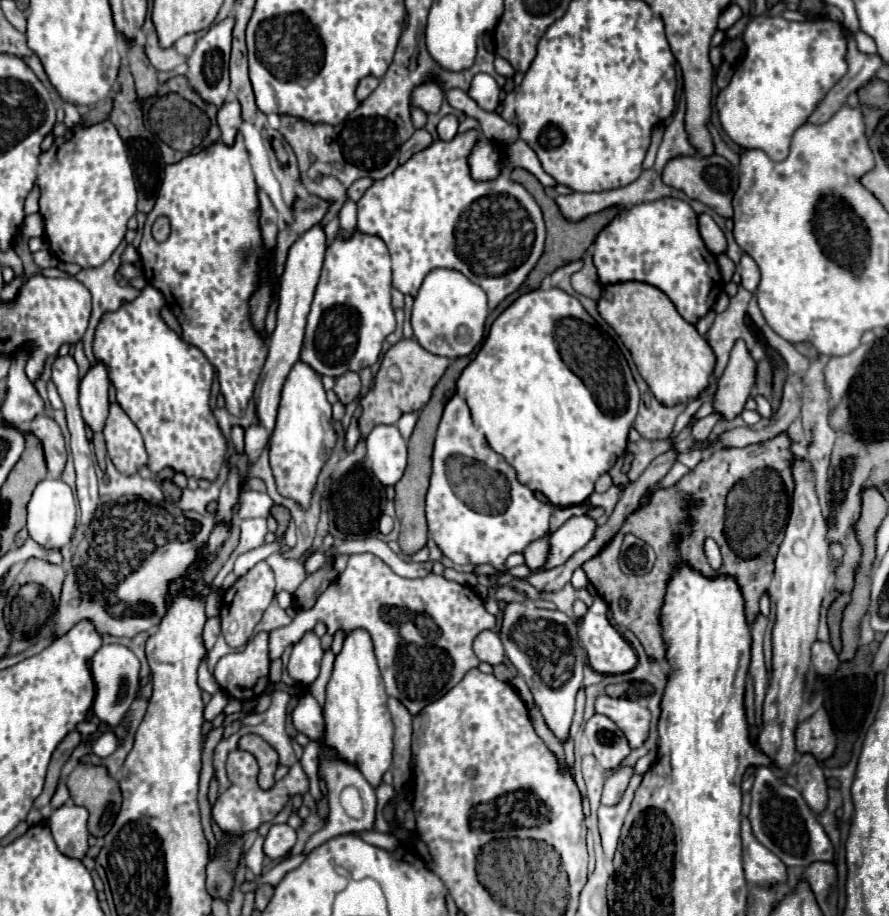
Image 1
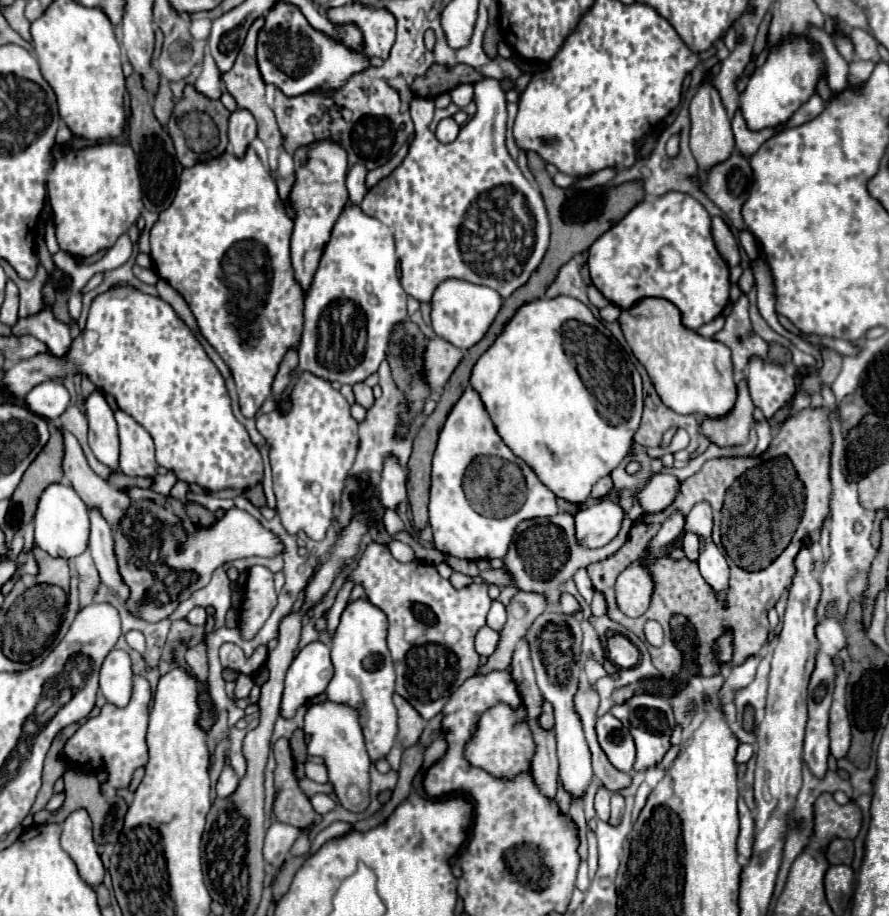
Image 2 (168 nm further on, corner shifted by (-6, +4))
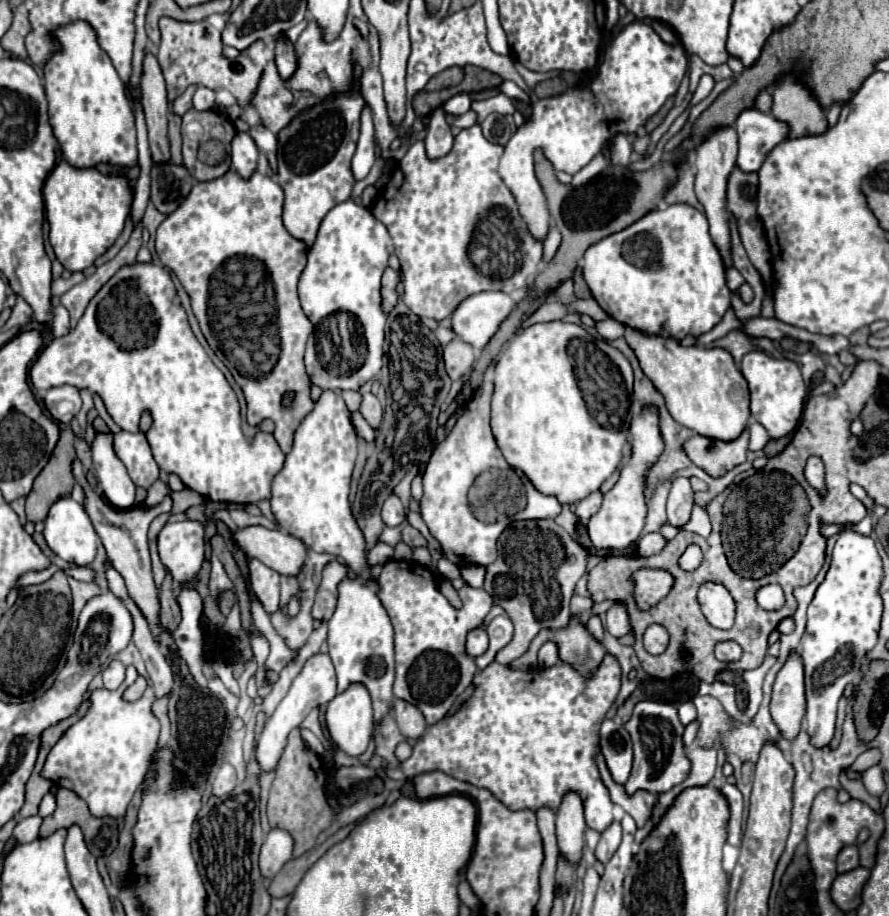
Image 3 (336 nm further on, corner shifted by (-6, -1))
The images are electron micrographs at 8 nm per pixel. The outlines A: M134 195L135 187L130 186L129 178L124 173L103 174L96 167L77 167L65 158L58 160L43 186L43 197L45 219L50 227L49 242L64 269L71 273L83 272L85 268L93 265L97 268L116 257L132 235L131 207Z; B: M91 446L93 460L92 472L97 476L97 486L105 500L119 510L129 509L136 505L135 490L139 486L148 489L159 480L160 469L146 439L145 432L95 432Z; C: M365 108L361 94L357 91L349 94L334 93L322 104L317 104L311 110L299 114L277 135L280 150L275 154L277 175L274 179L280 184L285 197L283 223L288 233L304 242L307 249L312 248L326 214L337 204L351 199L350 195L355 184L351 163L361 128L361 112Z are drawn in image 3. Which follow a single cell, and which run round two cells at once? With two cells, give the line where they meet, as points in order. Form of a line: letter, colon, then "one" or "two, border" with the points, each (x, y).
A: two, border (130, 215), (125, 220), (121, 232), (113, 243), (93, 262), (94, 264)
B: two, border (115, 434), (113, 436), (113, 450), (136, 487)
C: one

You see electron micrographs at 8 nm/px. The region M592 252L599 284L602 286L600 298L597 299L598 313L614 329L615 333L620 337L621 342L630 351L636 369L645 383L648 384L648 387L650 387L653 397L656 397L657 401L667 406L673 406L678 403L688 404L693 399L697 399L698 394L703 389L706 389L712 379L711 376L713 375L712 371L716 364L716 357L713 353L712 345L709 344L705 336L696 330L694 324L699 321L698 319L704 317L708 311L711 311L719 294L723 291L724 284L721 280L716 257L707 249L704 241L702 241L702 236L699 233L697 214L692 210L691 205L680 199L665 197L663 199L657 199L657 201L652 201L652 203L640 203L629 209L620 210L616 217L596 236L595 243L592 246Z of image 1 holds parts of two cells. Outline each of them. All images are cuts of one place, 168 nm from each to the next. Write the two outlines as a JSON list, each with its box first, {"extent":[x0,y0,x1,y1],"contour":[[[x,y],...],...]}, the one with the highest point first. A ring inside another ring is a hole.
[{"extent":[592,197,724,324],"contour":[[[665,197],[652,203],[640,203],[629,209],[620,210],[596,236],[592,252],[601,286],[624,281],[641,281],[654,285],[668,296],[678,313],[688,323],[696,324],[698,319],[711,311],[719,294],[723,291],[724,284],[716,257],[702,241],[697,214],[692,210],[691,205],[680,199]]]},{"extent":[597,281,716,406],"contour":[[[641,281],[602,286],[597,310],[628,348],[638,373],[660,403],[673,406],[697,399],[711,381],[716,357],[712,345],[688,323],[663,291]]]}]

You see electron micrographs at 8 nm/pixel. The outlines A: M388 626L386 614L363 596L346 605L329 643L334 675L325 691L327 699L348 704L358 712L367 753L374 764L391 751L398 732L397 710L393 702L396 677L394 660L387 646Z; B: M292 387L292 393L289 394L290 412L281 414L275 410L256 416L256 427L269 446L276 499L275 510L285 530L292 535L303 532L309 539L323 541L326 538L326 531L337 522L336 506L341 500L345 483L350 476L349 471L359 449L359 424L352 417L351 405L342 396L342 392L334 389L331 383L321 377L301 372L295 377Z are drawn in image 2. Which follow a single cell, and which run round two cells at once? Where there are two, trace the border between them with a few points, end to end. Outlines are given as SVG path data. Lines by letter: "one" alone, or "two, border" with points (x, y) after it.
A: one
B: one

